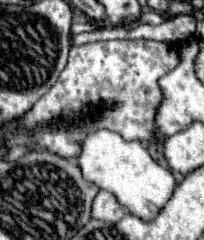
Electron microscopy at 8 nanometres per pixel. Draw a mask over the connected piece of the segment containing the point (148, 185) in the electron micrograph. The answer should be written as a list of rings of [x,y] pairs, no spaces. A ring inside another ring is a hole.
[[[110,130],[88,134],[76,162],[88,182],[112,192],[116,200],[142,222],[152,222],[156,214],[164,208],[164,204],[172,198],[172,192],[176,188],[176,180],[170,170],[154,162],[140,142],[126,142],[120,134]]]

